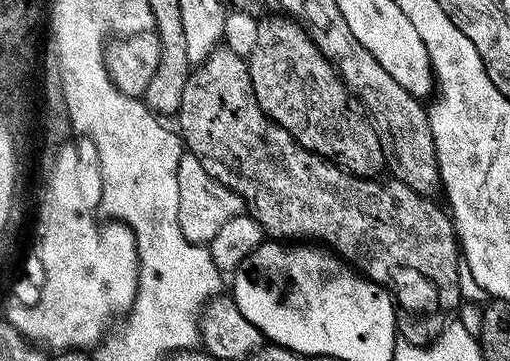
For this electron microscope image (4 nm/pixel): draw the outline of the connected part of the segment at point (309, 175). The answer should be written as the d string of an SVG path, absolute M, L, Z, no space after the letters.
M218 47L208 59L201 62L190 72L183 87L182 105L180 112L177 113L175 121L181 124L179 128L179 136L183 142L184 148L195 155L195 159L199 159L199 163L203 163L203 171L207 171L207 175L211 175L211 179L215 179L219 183L223 183L231 191L235 191L240 195L245 203L246 210L261 224L261 229L273 239L280 239L285 243L320 243L322 246L328 247L342 261L348 263L362 277L369 278L377 285L382 285L389 296L393 298L393 303L397 311L397 328L400 336L404 340L411 342L412 345L427 345L430 341L435 341L441 334L445 326L450 324L453 312L457 309L457 304L462 304L460 293L459 274L459 242L457 239L457 231L453 227L452 216L444 208L440 209L436 205L436 200L423 197L420 193L411 191L411 187L407 187L404 181L400 179L392 179L393 181L383 181L384 179L369 180L363 177L357 177L355 174L345 172L332 161L326 161L320 157L318 153L312 153L310 149L305 149L298 143L286 129L279 127L273 120L262 111L259 103L255 99L255 91L251 87L251 75L246 60L235 54L234 51L226 47Z

